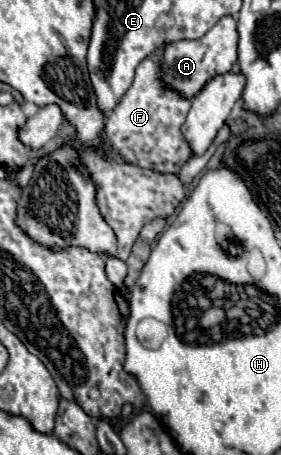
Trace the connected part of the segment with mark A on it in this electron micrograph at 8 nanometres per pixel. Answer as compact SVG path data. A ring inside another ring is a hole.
M232 16L220 18L202 38L178 40L166 44L164 60L162 60L166 86L178 90L186 98L194 98L212 76L232 70L234 62L238 60L236 46L238 46L238 32L236 32L236 20Z

